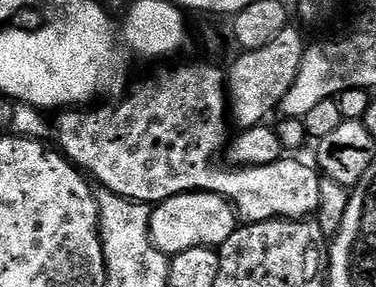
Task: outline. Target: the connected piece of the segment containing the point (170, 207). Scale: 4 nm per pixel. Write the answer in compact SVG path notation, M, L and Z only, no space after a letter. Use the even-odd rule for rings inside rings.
M187 191L152 207L150 237L163 255L186 253L191 247L218 249L238 226L236 208L228 200L209 191Z

